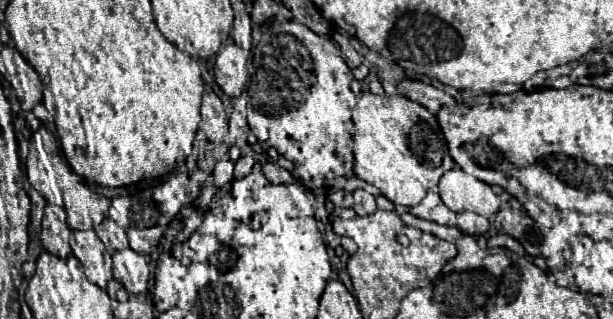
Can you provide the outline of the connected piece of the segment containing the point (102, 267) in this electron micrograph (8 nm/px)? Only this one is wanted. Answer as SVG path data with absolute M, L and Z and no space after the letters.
M72 231L70 247L84 265L86 275L104 289L108 279L112 279L110 249L100 241L100 237L94 231Z

